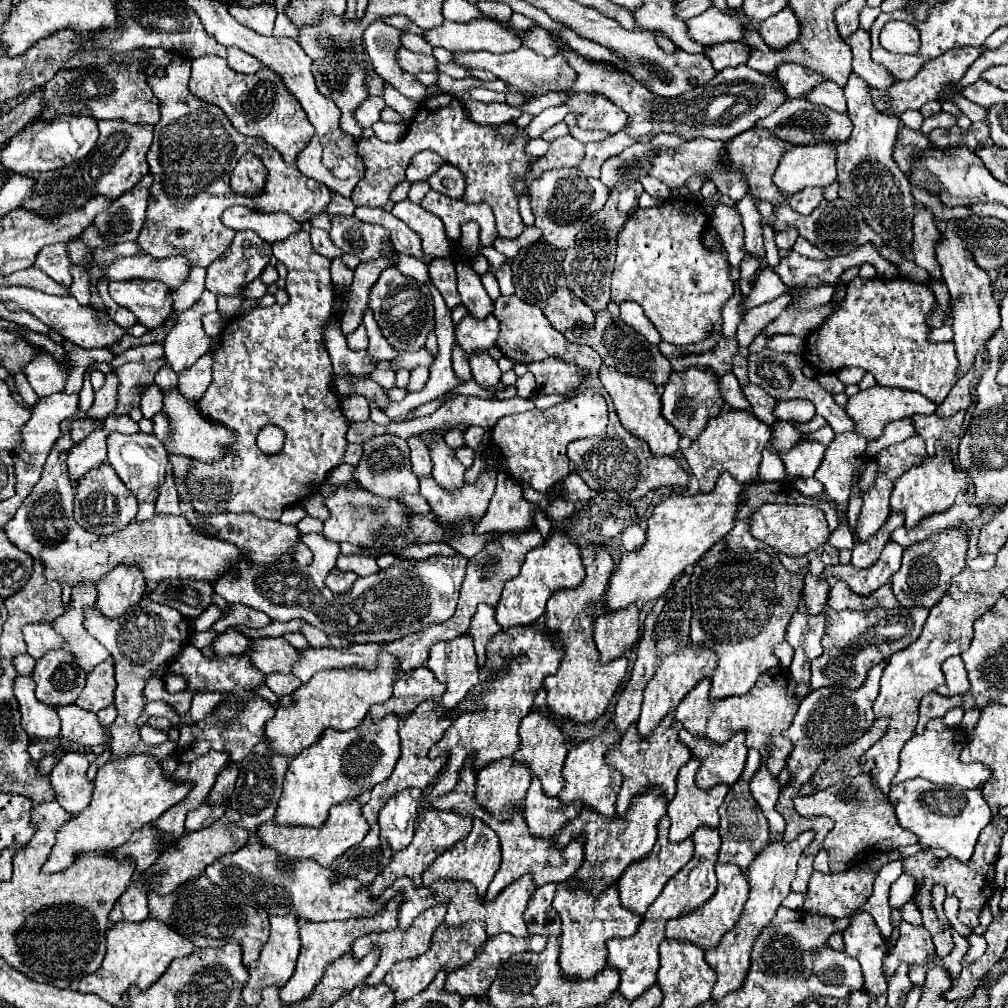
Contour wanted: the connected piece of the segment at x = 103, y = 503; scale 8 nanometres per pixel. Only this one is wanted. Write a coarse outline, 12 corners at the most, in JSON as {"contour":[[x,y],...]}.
{"contour":[[111,464],[75,486],[75,522],[97,534],[125,528],[137,500]]}

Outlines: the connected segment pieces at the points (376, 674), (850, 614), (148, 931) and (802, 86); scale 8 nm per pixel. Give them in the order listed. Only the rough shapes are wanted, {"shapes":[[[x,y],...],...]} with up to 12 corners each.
{"shapes":[[[395,658],[317,672],[277,708],[269,748],[289,760],[351,730],[391,696]],[[927,608],[825,610],[811,690],[859,688],[907,648]],[[121,922],[77,990],[121,1006],[193,944],[163,922]],[[781,64],[777,78],[789,98],[807,98],[823,76],[799,64]]]}

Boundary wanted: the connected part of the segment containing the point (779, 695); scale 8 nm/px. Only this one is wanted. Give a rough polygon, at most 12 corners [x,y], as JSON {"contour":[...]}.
{"contour":[[789,670],[759,676],[747,694],[709,702],[701,680],[675,708],[689,734],[723,744],[743,730],[777,776],[799,700]]}

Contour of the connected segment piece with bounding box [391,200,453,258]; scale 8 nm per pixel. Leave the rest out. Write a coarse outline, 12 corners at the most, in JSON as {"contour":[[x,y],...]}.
{"contour":[[411,200],[391,212],[421,236],[425,256],[451,258],[443,220]]}

